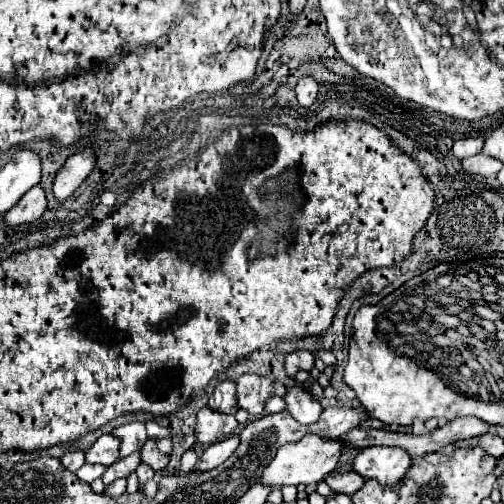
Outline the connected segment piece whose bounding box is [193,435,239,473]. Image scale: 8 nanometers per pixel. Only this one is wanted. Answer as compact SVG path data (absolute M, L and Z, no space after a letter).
M235 435L235 437L229 437L229 439L225 439L225 441L219 441L219 443L209 445L209 447L203 451L199 463L197 463L193 469L195 469L197 473L203 473L203 471L211 471L211 469L219 467L219 465L237 449L237 445L239 445L239 437L237 437L237 435Z

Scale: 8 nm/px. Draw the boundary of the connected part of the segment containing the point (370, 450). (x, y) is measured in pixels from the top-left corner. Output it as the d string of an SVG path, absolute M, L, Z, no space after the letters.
M367 447L353 461L353 469L361 477L375 479L387 487L401 483L411 465L411 455L401 447Z

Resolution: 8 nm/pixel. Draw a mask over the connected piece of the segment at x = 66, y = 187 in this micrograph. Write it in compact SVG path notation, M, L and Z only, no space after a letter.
M89 149L73 153L67 163L57 171L57 177L53 181L53 195L57 201L65 201L71 197L79 185L87 179L87 175L93 171L95 159Z

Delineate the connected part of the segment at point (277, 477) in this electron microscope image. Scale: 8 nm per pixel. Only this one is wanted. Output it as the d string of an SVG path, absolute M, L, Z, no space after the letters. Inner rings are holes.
M307 435L297 443L289 443L281 447L275 459L265 467L261 475L261 483L267 487L285 487L285 485L313 485L323 481L335 467L341 457L341 441L339 439L319 439L317 435Z

